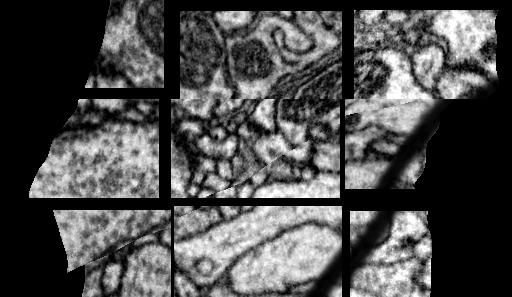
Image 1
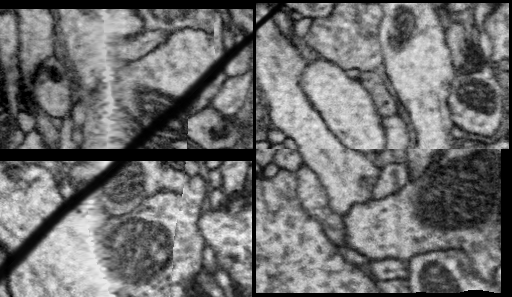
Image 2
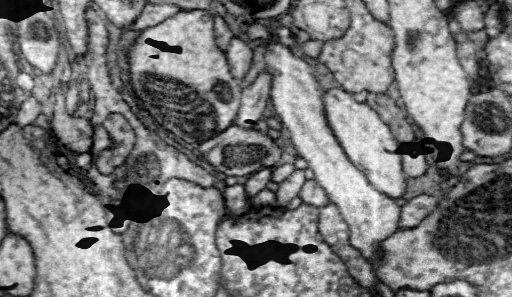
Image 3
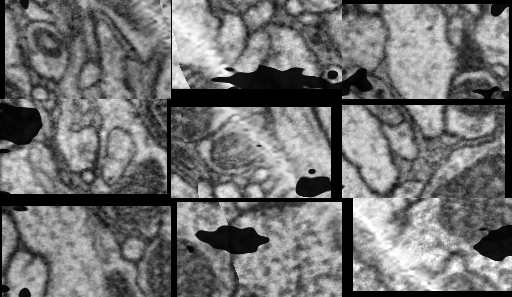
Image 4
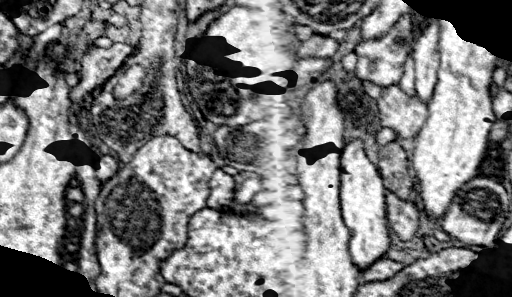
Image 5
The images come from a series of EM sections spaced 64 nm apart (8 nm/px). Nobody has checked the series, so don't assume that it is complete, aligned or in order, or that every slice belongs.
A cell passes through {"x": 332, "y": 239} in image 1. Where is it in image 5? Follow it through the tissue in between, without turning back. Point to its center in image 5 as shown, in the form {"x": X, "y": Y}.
{"x": 363, "y": 192}

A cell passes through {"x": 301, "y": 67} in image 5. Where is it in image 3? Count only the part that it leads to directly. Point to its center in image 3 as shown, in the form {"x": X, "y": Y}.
{"x": 253, "y": 101}

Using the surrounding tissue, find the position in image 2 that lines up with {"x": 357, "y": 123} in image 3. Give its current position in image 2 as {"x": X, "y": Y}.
{"x": 344, "y": 97}

